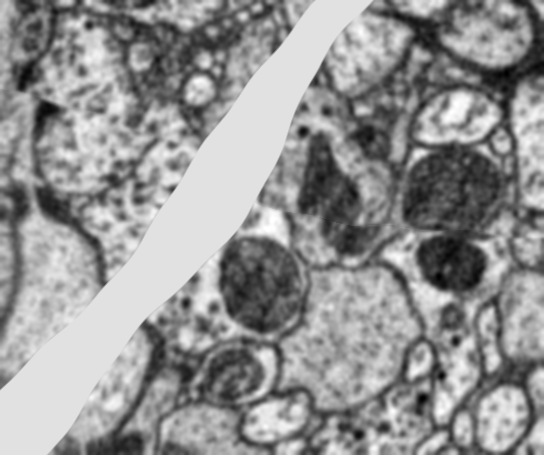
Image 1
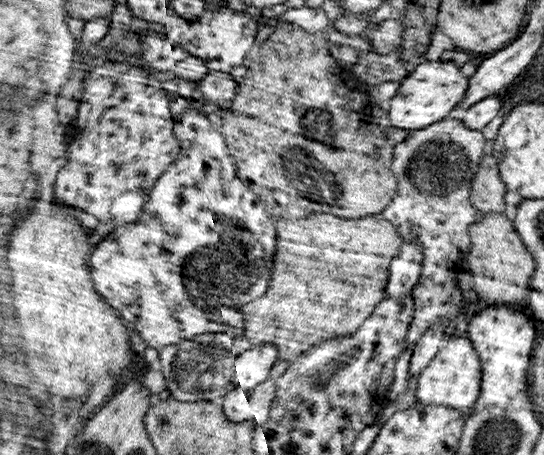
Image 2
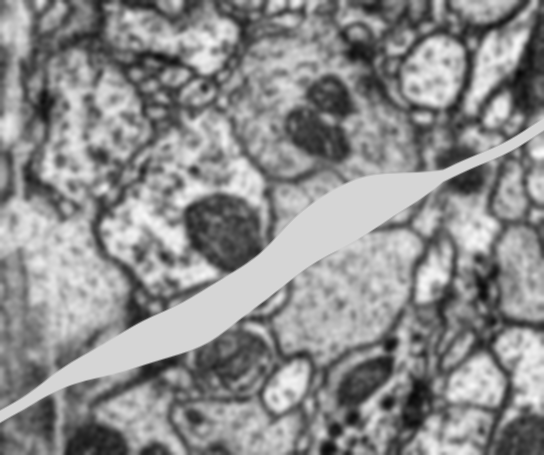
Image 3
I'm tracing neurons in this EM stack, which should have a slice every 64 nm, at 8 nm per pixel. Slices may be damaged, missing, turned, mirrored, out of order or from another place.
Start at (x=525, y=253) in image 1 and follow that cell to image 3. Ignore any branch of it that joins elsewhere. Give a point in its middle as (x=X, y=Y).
(x=510, y=203)

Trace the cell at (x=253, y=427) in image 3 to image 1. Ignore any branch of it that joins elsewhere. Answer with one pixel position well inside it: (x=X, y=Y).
(x=195, y=445)

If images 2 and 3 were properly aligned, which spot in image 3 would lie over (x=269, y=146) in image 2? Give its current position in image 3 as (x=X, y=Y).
(x=275, y=116)

